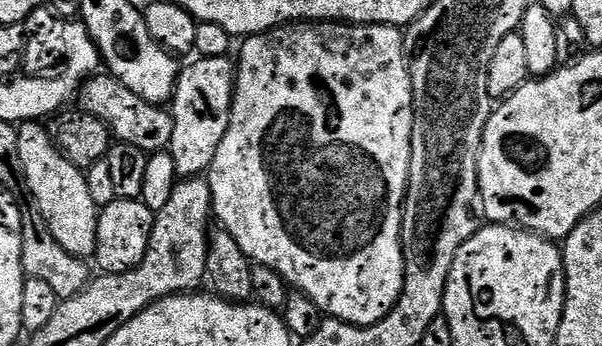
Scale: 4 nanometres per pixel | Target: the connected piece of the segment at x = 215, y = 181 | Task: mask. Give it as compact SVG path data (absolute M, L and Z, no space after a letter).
M301 21L299 23L285 23L283 27L271 27L261 35L249 35L243 40L240 47L240 59L235 64L236 86L232 99L232 112L229 117L229 127L226 129L222 143L214 155L206 173L208 184L211 187L212 210L216 221L229 231L242 246L246 253L257 265L264 265L276 270L289 286L303 291L311 297L314 305L324 312L325 316L340 319L344 323L353 323L356 327L369 327L382 321L396 307L400 294L404 288L404 254L402 253L402 217L404 216L404 195L408 192L408 178L410 177L410 157L412 156L412 130L414 129L414 97L412 96L412 82L408 68L408 53L404 50L404 31L399 27L391 27L388 23L341 23L339 21Z

